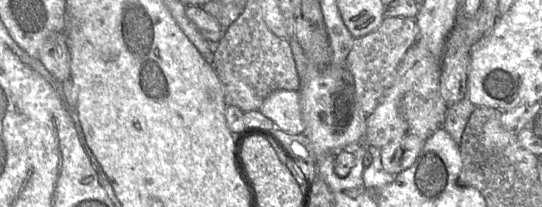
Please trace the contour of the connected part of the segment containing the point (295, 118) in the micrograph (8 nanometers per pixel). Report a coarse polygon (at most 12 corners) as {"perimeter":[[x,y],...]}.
{"perimeter":[[273,91],[258,110],[285,133],[303,133],[299,91]]}

